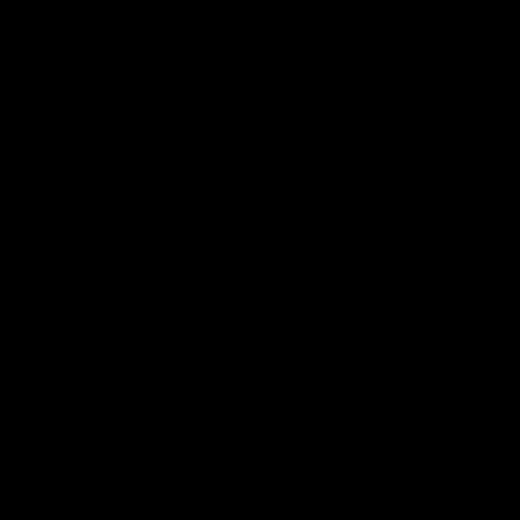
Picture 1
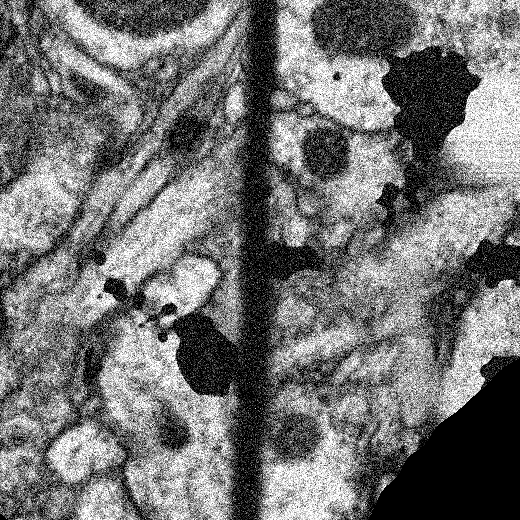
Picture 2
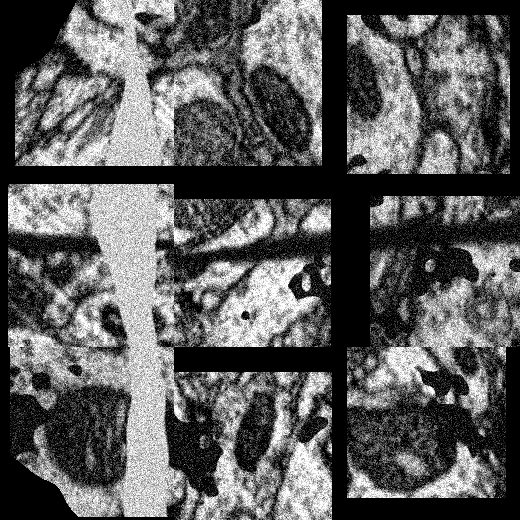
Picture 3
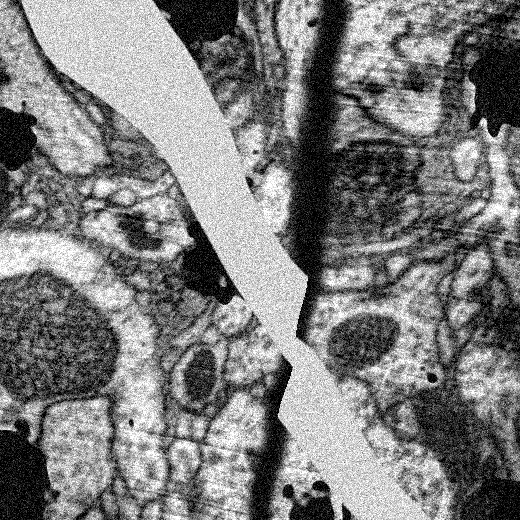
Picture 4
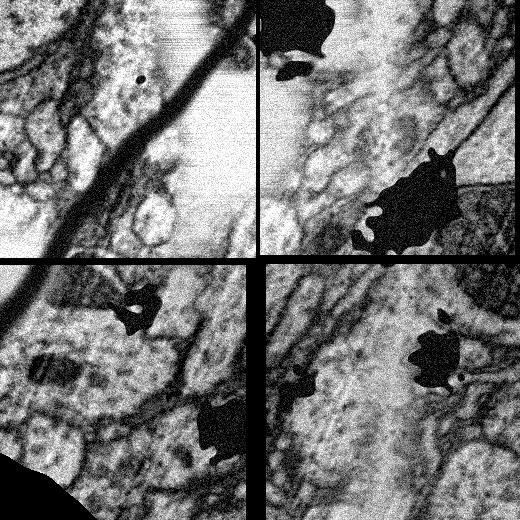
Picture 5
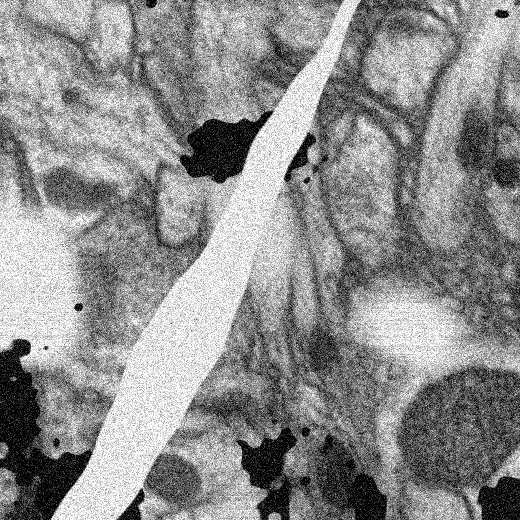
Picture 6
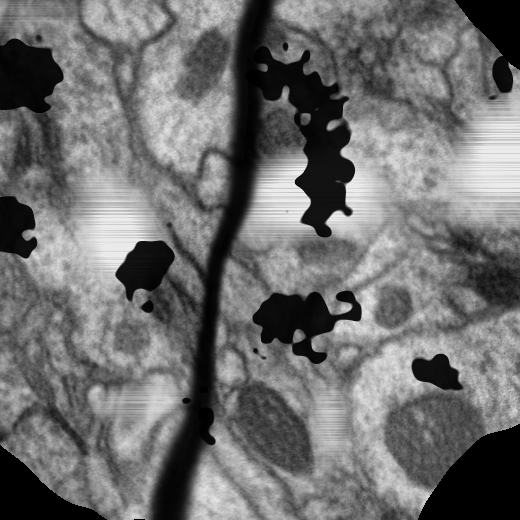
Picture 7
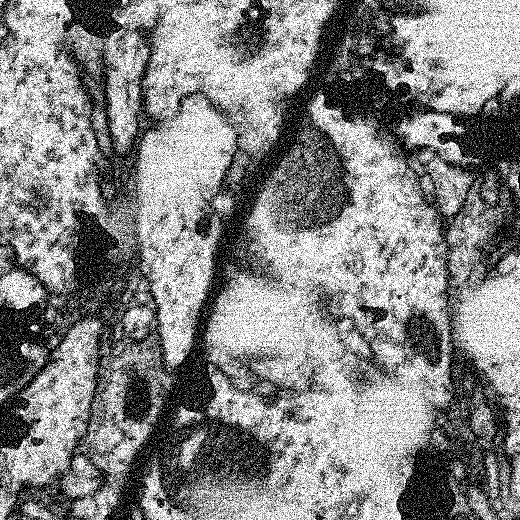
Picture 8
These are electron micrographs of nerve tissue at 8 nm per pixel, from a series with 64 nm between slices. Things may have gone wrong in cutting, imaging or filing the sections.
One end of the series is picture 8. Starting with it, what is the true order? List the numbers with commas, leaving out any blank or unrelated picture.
8, 3, 7, 5, 2, 6, 4

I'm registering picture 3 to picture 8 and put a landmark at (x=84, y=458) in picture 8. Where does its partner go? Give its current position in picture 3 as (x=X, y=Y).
(x=262, y=519)

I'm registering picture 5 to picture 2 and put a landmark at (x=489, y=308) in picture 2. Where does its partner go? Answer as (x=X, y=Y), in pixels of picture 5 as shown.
(x=58, y=5)

